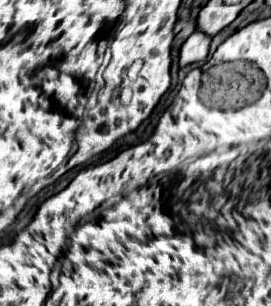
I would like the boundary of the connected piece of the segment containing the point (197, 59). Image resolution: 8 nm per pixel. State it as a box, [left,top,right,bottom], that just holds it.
[178,31,212,67]

